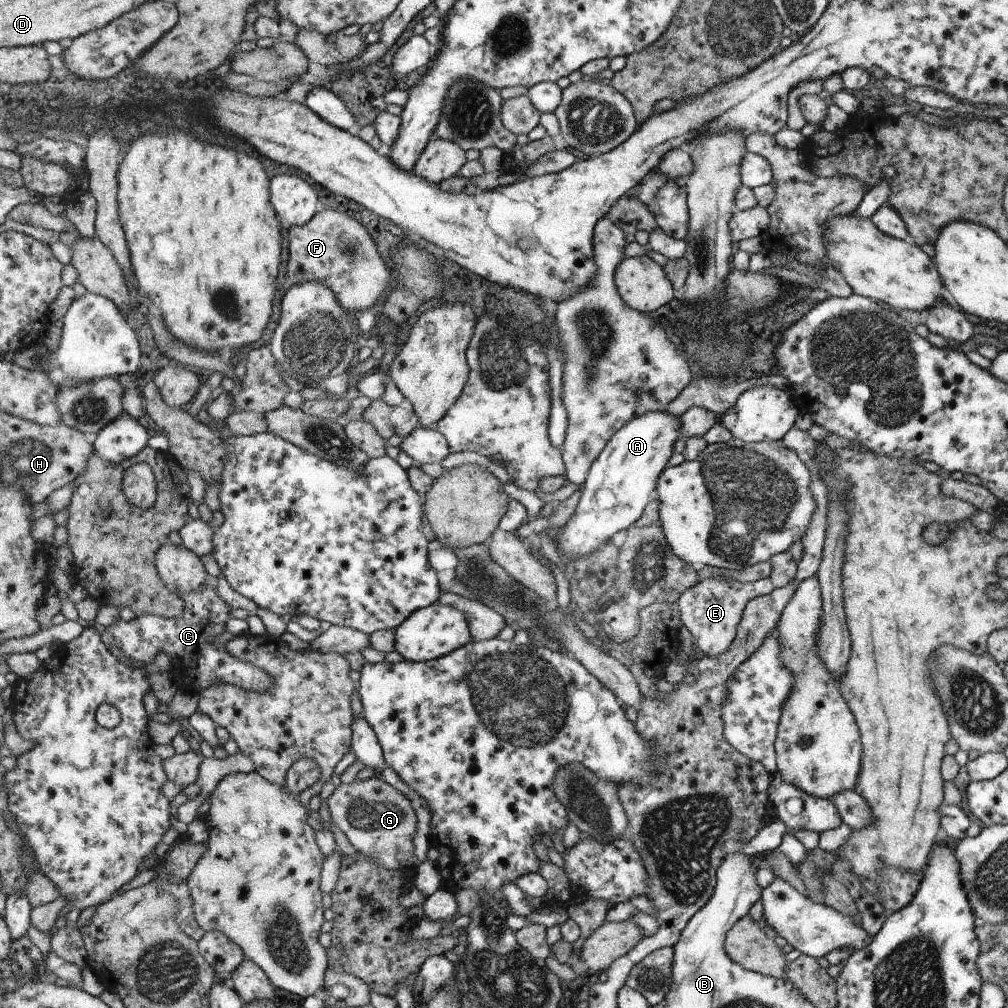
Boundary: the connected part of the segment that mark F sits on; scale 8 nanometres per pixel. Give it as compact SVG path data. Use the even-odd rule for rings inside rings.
M322 210L313 216L304 227L294 227L289 231L287 276L292 284L304 281L316 281L326 284L336 295L336 302L342 309L351 314L360 314L361 311L378 306L378 300L382 294L388 294L386 288L391 281L391 268L387 266L383 258L380 258L372 238L368 236L366 228L356 222L354 218L334 212L334 210Z

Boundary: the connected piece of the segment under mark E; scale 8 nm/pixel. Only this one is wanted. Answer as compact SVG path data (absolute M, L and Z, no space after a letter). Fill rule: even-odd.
M770 578L746 583L736 580L706 579L685 590L676 603L682 609L682 624L685 624L694 636L698 657L716 656L730 648L736 640L738 626L743 619L746 606L757 596L772 592L774 587L774 582Z

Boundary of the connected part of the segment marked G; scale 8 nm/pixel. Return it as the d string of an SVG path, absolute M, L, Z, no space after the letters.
M381 776L366 780L356 779L350 784L340 783L327 798L331 820L346 834L352 846L364 857L368 857L378 866L389 870L402 870L420 864L414 856L414 834L416 834L416 814L410 806L410 800L400 794L396 788L386 783Z

